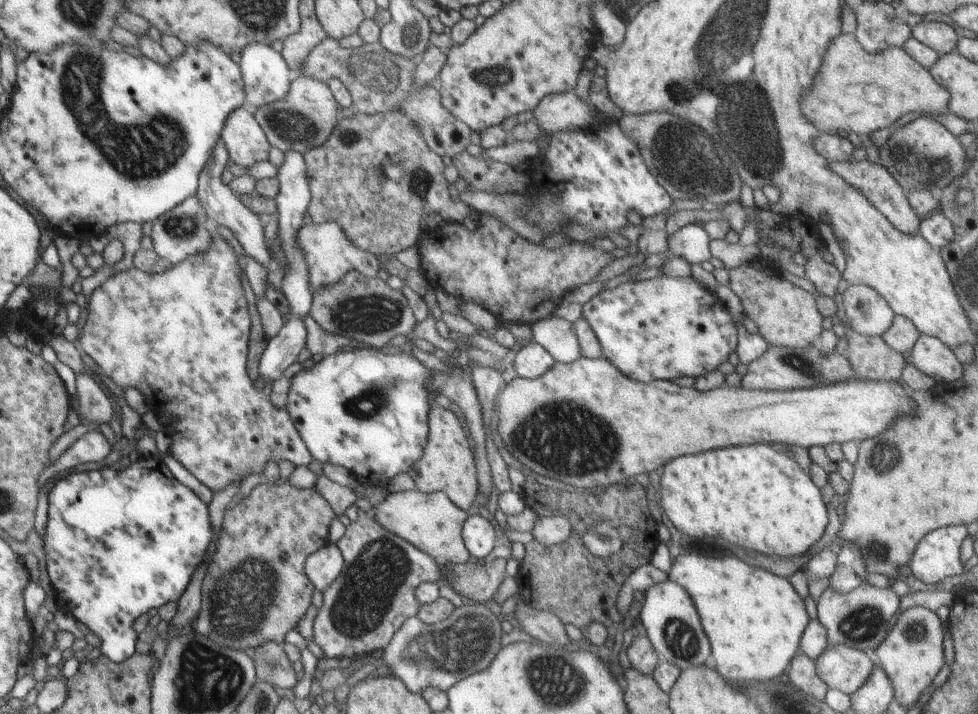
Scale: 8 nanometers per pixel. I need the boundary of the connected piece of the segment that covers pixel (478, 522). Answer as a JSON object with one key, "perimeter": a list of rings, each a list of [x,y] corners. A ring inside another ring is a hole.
{"perimeter":[[[480,514],[467,516],[461,535],[469,554],[476,556],[481,562],[499,544],[496,530]]]}

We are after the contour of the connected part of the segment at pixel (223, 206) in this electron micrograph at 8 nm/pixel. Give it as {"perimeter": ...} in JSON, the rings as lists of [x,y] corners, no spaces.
{"perimeter":[[[220,138],[216,143],[214,154],[211,156],[210,162],[204,167],[200,175],[200,186],[198,186],[197,196],[199,197],[202,206],[207,210],[208,216],[212,217],[214,224],[224,226],[234,234],[234,237],[240,242],[246,255],[252,256],[258,264],[264,264],[266,268],[274,268],[272,264],[272,256],[268,252],[268,244],[264,239],[264,229],[260,224],[258,214],[246,207],[239,199],[238,195],[229,189],[229,185],[222,182],[222,174],[226,170],[229,152],[225,147],[224,141]]]}

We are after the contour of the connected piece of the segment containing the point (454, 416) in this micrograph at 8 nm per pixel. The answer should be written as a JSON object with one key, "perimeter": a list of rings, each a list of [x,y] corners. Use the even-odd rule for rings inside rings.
{"perimeter":[[[432,404],[431,411],[428,412],[428,444],[420,460],[410,468],[409,475],[419,491],[445,492],[458,508],[467,512],[476,500],[479,487],[478,470],[459,416],[455,409],[448,410],[439,404]]]}

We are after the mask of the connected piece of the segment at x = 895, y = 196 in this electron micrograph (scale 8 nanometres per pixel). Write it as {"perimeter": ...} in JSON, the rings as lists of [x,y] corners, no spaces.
{"perimeter":[[[866,158],[861,161],[829,162],[828,168],[832,168],[832,172],[836,172],[846,183],[858,189],[900,232],[919,234],[921,220],[912,210],[904,188],[881,163]]]}

